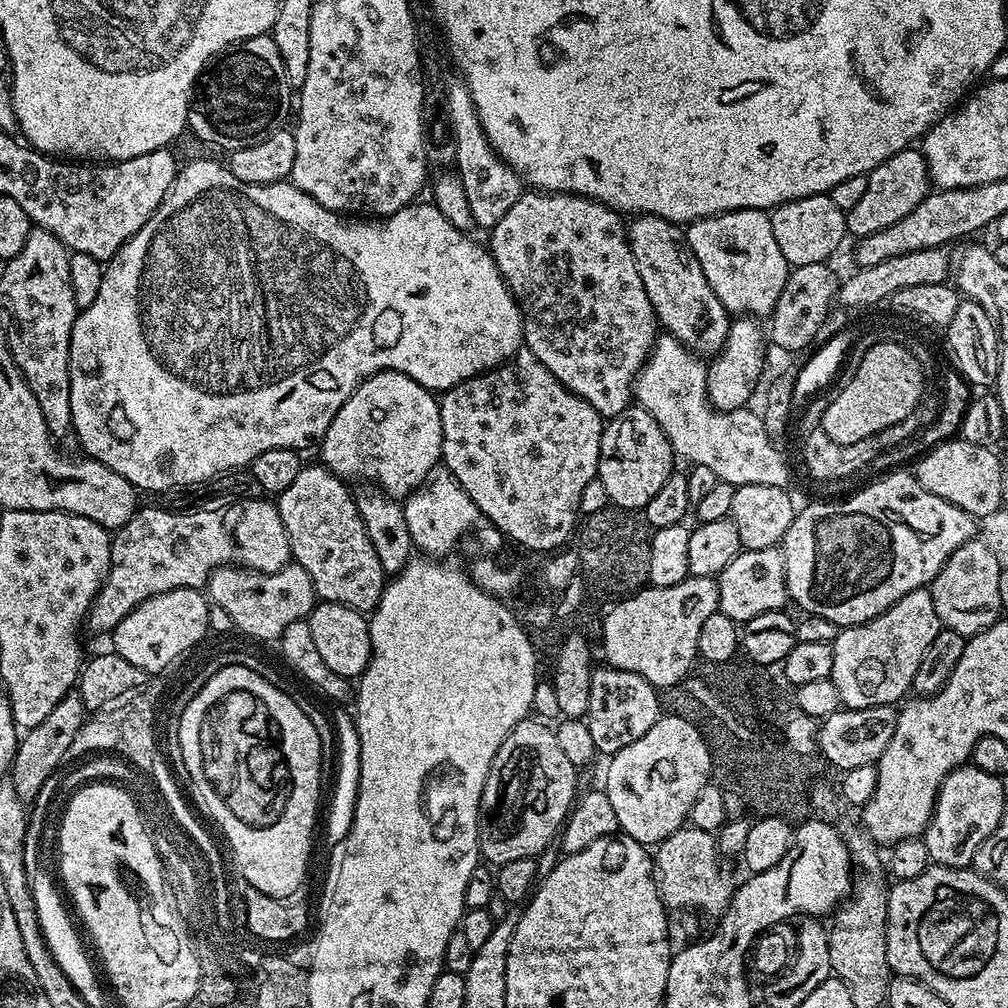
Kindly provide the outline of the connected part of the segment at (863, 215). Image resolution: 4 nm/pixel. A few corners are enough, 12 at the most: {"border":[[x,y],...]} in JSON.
{"border":[[919,147],[867,173],[847,235],[878,234],[930,191]]}

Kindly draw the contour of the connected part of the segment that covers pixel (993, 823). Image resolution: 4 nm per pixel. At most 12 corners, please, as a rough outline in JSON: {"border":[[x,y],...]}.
{"border":[[970,762],[944,779],[922,837],[933,865],[971,865],[1006,815]]}

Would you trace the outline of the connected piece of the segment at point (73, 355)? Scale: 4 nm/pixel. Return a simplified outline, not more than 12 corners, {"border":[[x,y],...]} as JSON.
{"border":[[192,160],[70,334],[79,447],[168,492],[356,387],[521,351],[431,202]]}

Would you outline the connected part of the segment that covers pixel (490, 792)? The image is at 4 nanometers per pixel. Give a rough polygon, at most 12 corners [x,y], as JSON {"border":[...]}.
{"border":[[536,718],[510,730],[480,799],[481,857],[553,843],[577,765]]}

